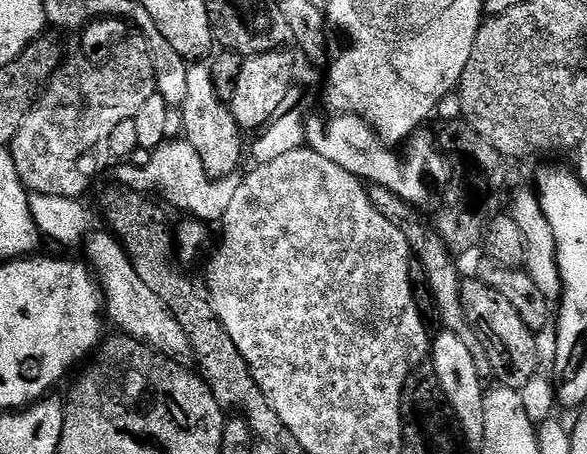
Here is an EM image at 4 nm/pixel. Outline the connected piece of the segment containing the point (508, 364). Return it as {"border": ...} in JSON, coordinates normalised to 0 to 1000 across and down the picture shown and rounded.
{"border":[[[790,617],[785,667],[792,676],[801,740],[809,740],[825,760],[823,778],[836,793],[836,804],[850,828],[848,846],[865,857],[891,857],[922,813],[918,769],[911,762],[913,736],[894,720],[894,711],[888,711],[888,694],[881,694],[881,685],[867,676],[862,659],[823,619]]]}

